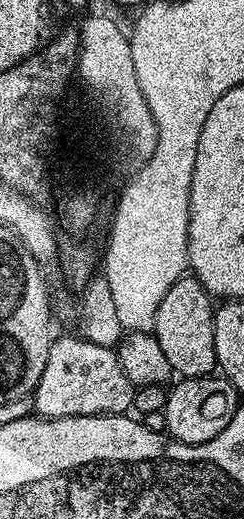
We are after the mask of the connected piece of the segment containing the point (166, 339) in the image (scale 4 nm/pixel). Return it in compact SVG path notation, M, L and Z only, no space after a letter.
M195 276L179 278L170 292L162 296L162 304L158 304L151 333L156 335L158 344L162 344L162 352L166 360L170 360L170 368L177 375L180 374L181 379L207 378L217 369L213 313L213 299Z

